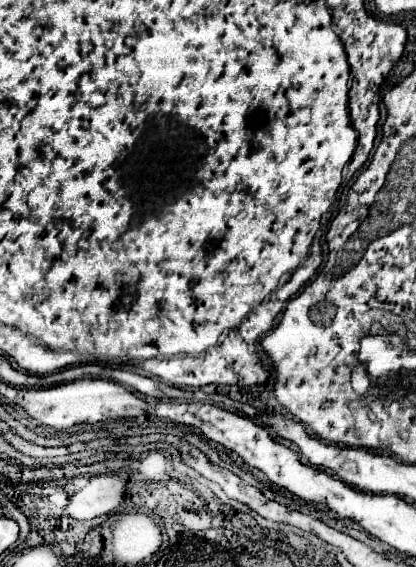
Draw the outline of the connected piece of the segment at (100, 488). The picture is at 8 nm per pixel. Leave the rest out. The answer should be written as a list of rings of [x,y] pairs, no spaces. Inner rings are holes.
[[[116,474],[94,476],[88,486],[70,498],[68,514],[76,520],[92,520],[114,512],[128,498],[128,484]]]

